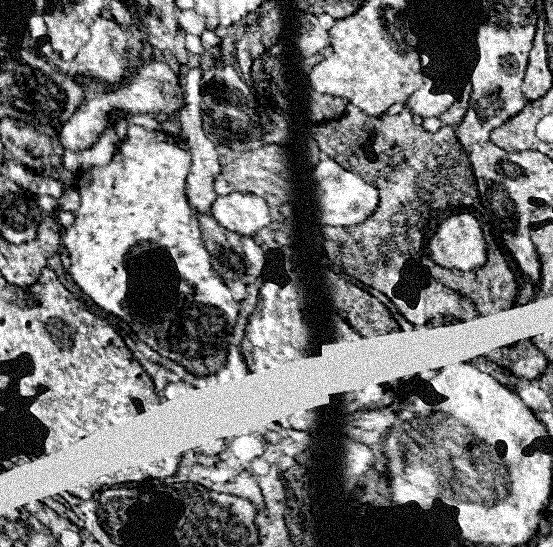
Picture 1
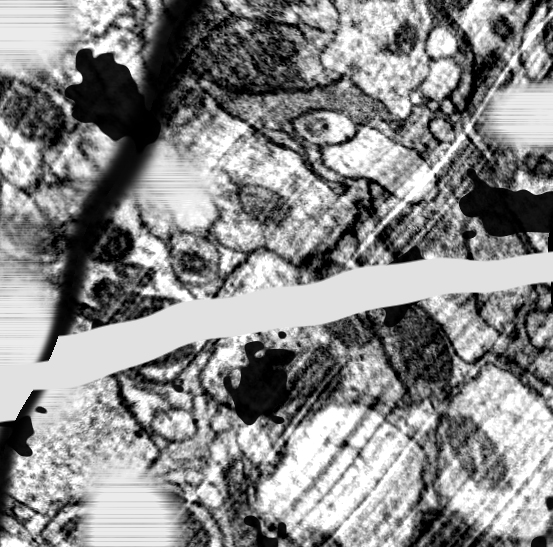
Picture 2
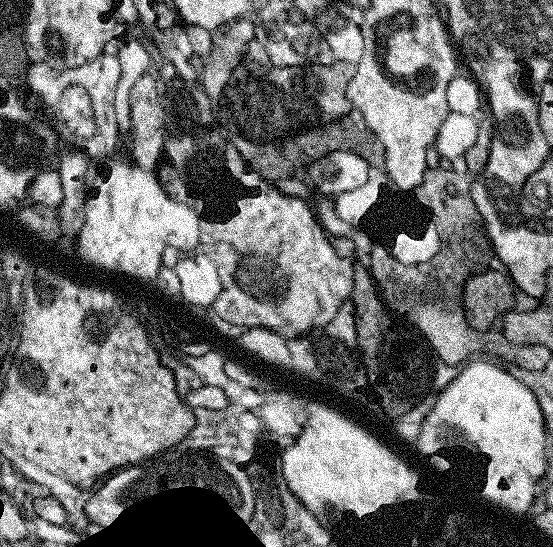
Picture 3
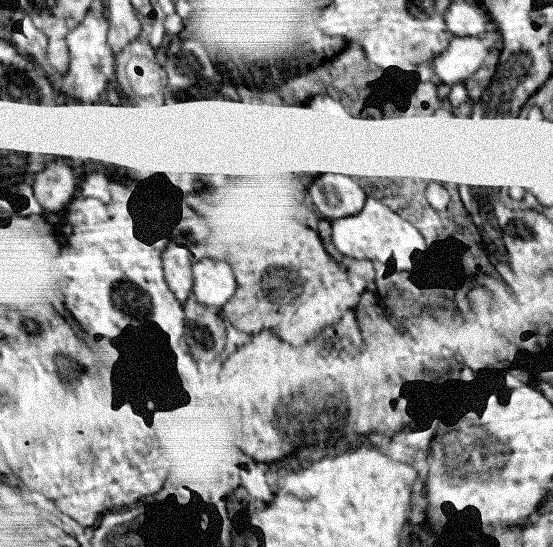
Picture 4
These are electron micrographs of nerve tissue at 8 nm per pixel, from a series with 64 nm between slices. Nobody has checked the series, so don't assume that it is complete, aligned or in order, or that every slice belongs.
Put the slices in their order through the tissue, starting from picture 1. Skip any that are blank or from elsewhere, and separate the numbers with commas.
1, 4, 2, 3

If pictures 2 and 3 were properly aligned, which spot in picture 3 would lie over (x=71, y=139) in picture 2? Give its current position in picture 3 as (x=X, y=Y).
(x=50, y=167)

